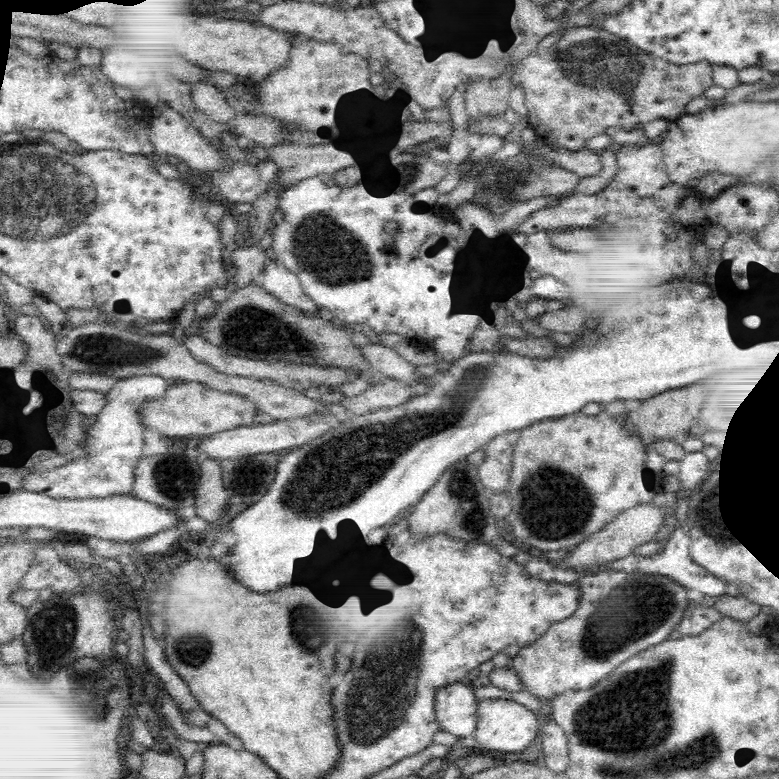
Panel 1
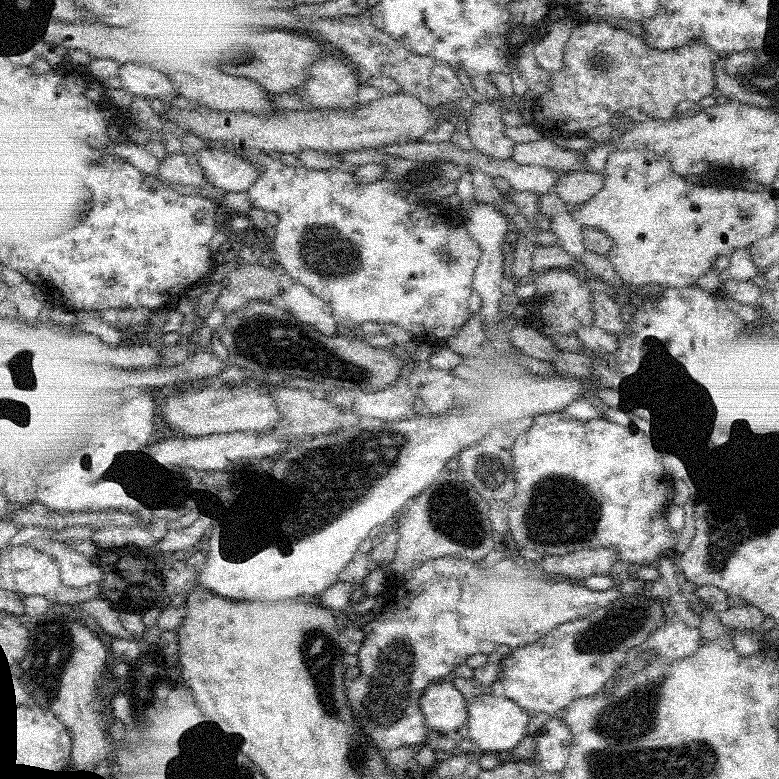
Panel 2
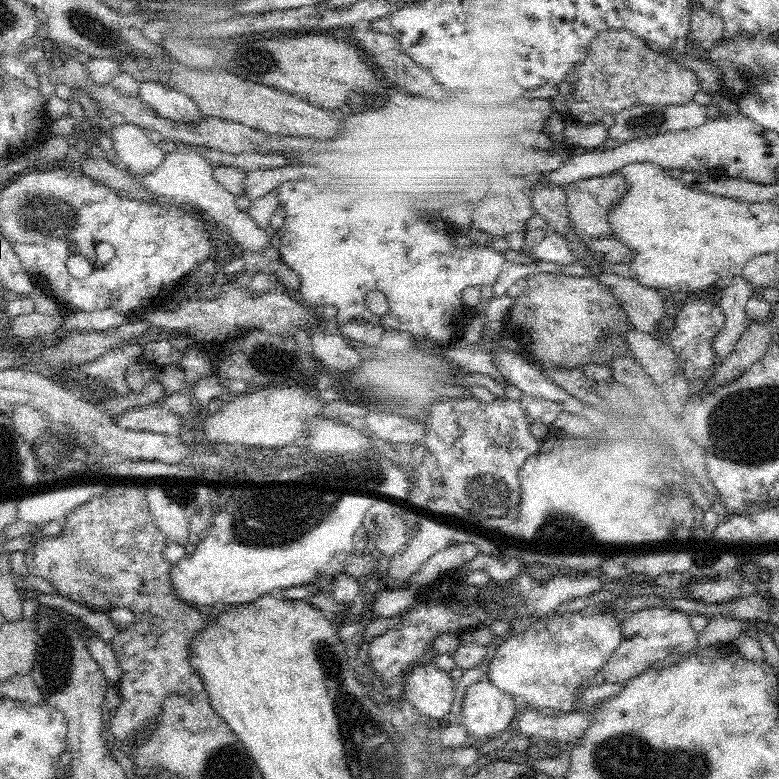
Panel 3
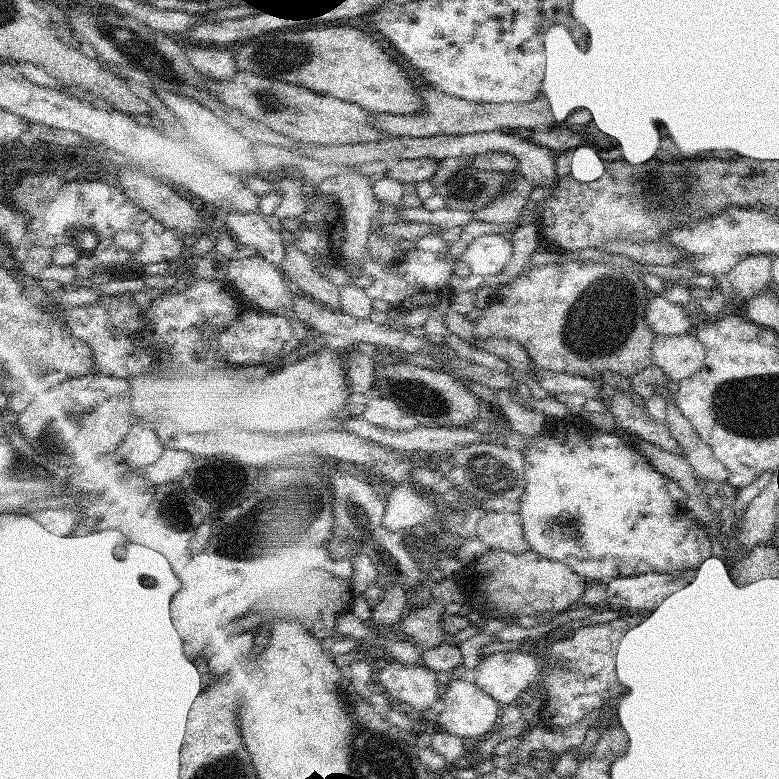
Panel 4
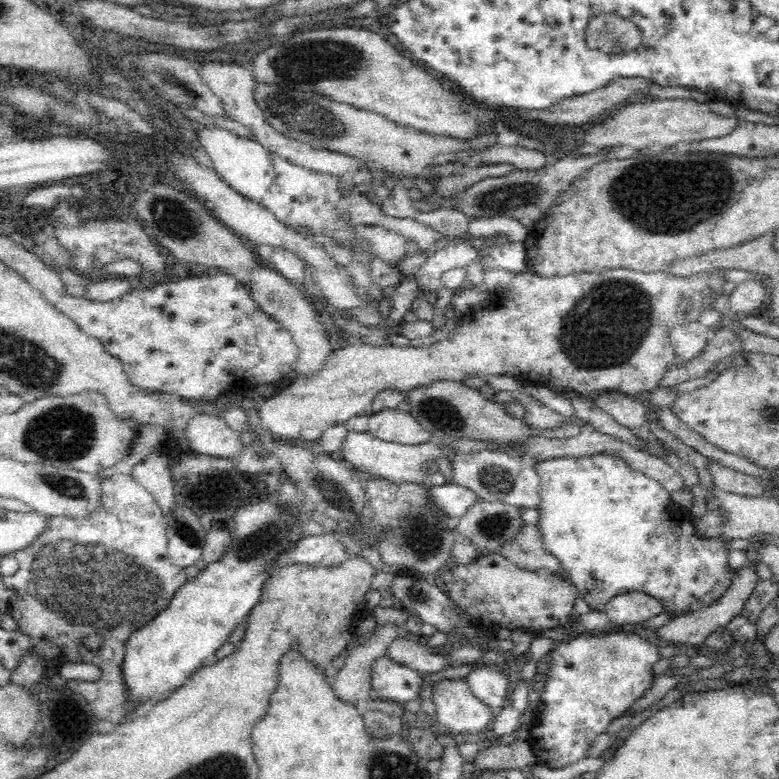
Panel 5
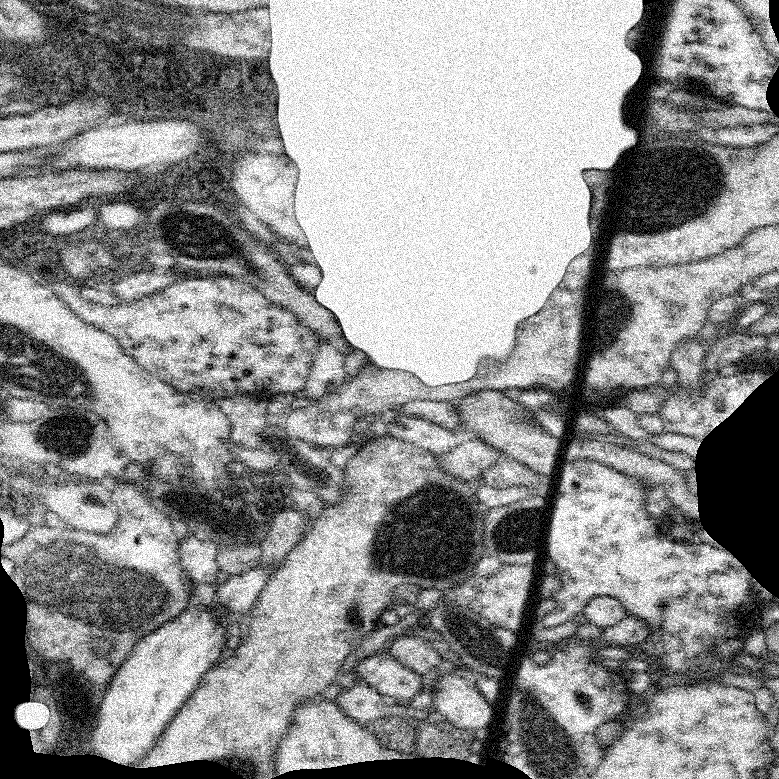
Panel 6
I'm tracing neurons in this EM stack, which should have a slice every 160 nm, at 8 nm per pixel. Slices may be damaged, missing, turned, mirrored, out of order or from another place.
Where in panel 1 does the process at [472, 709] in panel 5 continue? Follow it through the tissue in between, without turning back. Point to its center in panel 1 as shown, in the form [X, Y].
[506, 726]

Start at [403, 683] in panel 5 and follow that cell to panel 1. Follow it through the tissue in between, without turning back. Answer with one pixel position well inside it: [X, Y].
[457, 708]

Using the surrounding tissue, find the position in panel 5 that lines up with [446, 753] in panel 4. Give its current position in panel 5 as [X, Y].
[450, 757]

